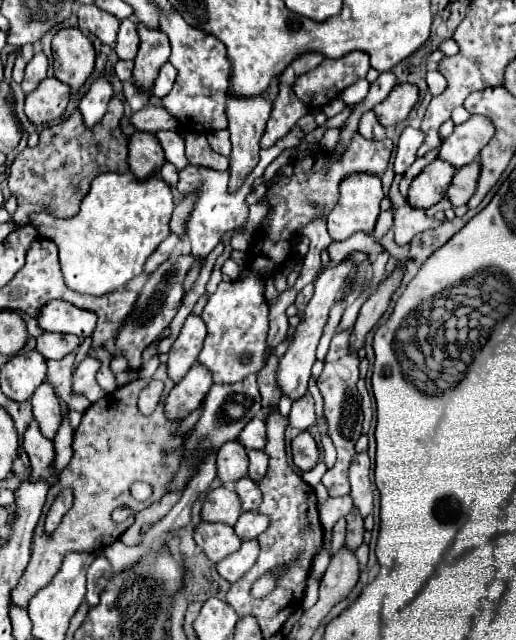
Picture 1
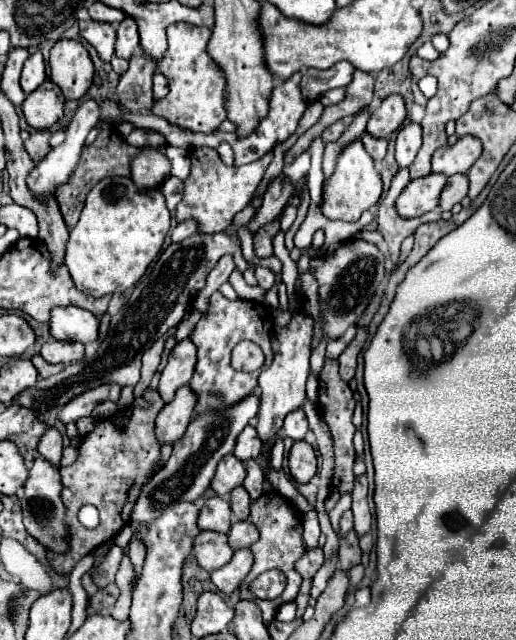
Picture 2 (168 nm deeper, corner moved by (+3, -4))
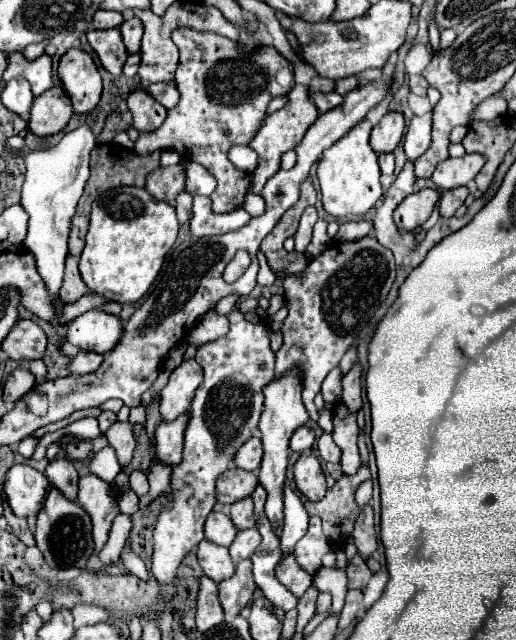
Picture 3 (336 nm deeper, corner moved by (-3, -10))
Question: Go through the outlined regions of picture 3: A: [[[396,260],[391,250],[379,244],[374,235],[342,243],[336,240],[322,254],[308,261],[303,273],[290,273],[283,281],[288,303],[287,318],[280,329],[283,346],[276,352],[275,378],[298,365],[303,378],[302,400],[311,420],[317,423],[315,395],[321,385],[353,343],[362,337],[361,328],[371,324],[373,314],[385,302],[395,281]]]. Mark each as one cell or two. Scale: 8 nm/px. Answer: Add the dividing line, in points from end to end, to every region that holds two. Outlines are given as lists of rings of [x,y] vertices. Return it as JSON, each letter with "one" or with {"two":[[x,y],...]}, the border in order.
{"A":"one"}

